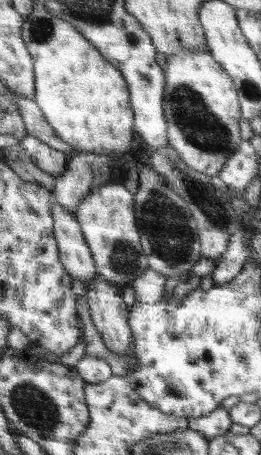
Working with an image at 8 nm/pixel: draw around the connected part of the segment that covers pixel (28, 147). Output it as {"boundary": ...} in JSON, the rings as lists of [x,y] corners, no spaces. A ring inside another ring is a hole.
{"boundary":[[[26,134],[19,145],[24,153],[30,158],[40,170],[56,177],[66,171],[66,163],[69,157],[48,144],[42,143],[38,138]]]}

